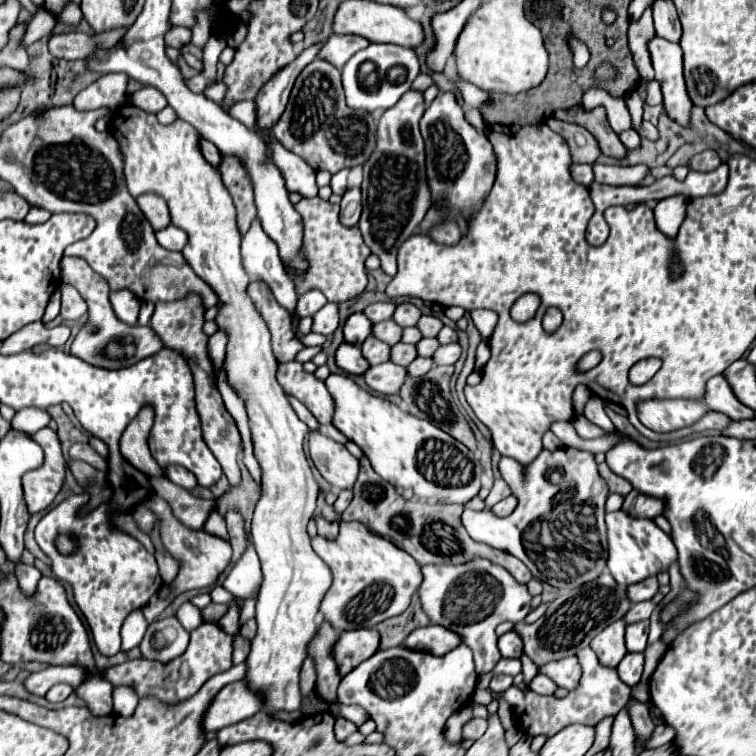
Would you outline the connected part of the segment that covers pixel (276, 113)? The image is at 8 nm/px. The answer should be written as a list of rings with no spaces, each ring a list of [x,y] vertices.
[[[312,44],[310,48],[306,48],[302,52],[302,56],[298,56],[294,62],[290,62],[286,68],[278,70],[268,84],[264,84],[258,92],[258,96],[254,98],[256,104],[256,116],[258,116],[258,124],[262,128],[272,128],[272,124],[280,118],[280,114],[286,108],[290,90],[294,86],[294,80],[298,78],[298,74],[302,72],[302,68],[306,64],[310,64],[314,58],[318,58],[318,48],[322,48],[322,44]]]

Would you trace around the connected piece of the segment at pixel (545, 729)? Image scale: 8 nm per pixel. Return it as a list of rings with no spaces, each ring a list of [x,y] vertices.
[[[584,648],[578,652],[578,660],[582,664],[582,680],[580,686],[570,692],[566,698],[556,698],[556,696],[542,696],[536,692],[522,692],[518,688],[508,688],[506,692],[492,692],[492,698],[504,698],[516,714],[518,726],[526,734],[544,734],[544,736],[554,736],[558,730],[562,730],[568,724],[588,724],[596,726],[604,716],[616,716],[628,702],[632,688],[628,684],[622,684],[618,670],[616,668],[606,668],[604,664],[598,664],[598,656],[594,656],[592,648]]]

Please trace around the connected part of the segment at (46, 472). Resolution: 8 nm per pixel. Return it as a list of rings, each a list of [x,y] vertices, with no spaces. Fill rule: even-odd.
[[[42,428],[32,435],[34,440],[44,448],[44,464],[36,470],[30,470],[22,476],[24,500],[28,504],[28,512],[40,512],[48,504],[52,504],[54,496],[60,492],[64,482],[64,456],[60,450],[58,434],[52,428]]]

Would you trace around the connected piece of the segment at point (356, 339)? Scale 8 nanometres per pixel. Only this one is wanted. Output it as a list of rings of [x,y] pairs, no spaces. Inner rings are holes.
[[[352,314],[344,324],[344,338],[346,342],[360,346],[362,340],[366,340],[372,334],[372,324],[366,320],[364,314]]]

